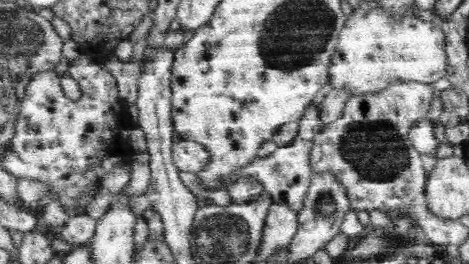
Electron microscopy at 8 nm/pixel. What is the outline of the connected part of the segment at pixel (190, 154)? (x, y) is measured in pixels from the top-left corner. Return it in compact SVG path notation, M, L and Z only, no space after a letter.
M181 139L173 143L172 160L179 171L198 174L208 163L211 163L211 154L203 144Z

